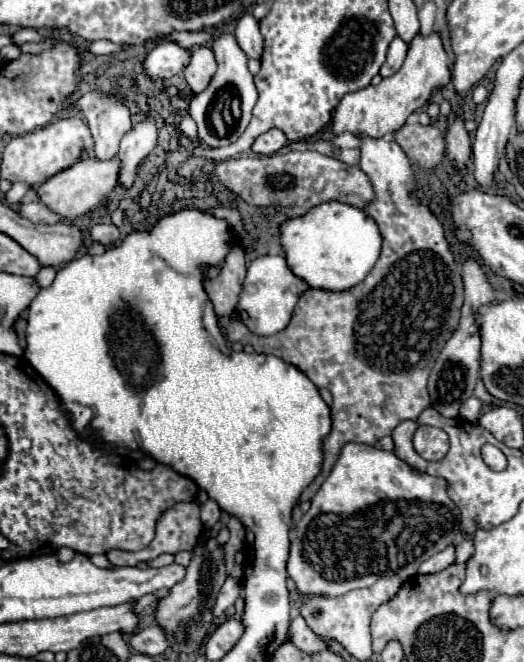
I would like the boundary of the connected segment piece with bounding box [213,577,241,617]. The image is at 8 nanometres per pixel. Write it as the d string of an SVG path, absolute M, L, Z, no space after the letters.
M229 577L229 579L223 583L223 587L221 587L219 595L217 595L217 603L215 603L213 615L219 617L221 613L225 613L225 611L235 603L235 599L239 597L239 593L241 593L241 581Z

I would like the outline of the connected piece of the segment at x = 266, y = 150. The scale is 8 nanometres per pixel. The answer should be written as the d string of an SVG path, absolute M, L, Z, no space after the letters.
M269 129L267 133L263 133L255 139L251 151L257 155L273 155L281 147L285 147L285 143L287 143L287 137L279 129Z

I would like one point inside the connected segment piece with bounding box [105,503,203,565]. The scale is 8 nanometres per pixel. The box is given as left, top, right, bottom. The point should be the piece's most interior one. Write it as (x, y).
(179, 529)

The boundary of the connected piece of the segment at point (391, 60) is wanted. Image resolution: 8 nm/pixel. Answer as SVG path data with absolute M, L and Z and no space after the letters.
M399 37L393 39L393 43L389 45L389 51L387 51L387 61L383 63L383 67L379 71L381 77L389 77L401 69L405 55L407 55L407 49L409 49L409 45L403 39L399 39Z

